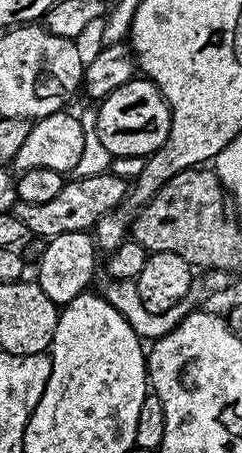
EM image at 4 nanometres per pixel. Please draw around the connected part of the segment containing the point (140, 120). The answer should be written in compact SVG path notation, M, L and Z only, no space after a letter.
M131 78L124 86L112 90L97 105L98 137L104 142L104 150L115 156L145 156L147 158L162 149L170 133L170 107L162 91L145 78Z

